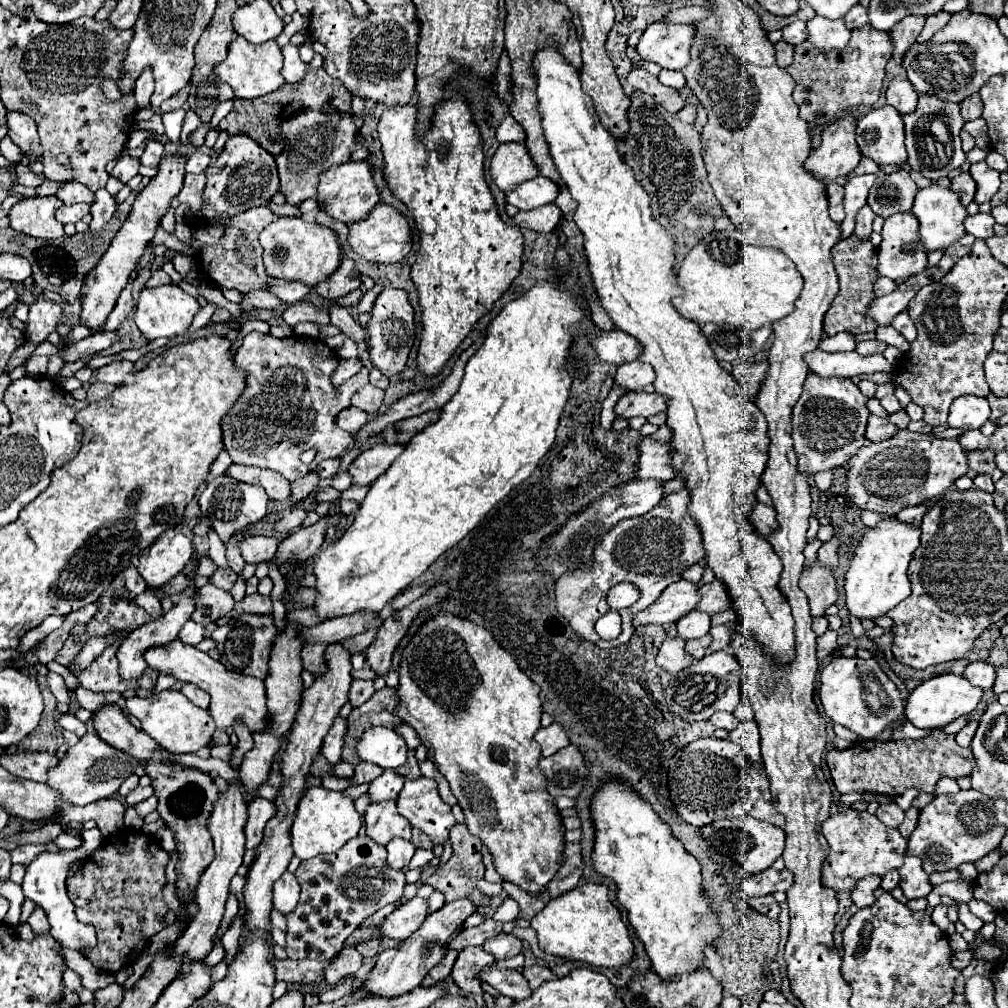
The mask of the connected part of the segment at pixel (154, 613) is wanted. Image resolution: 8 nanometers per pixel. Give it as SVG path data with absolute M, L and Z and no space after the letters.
M142 592L142 594L134 596L134 604L136 604L136 606L140 606L140 608L144 608L144 610L154 618L154 620L162 616L160 600L158 600L154 594L150 594L150 592Z

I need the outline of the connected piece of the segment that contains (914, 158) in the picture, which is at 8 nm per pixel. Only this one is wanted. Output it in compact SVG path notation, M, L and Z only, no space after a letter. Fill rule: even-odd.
M920 94L916 110L912 114L904 114L904 124L906 124L908 162L912 164L912 170L918 170L922 176L936 182L938 178L948 176L952 170L964 164L966 154L962 152L960 130L964 128L966 120L960 112L960 104L948 104L940 100L936 94ZM950 106L956 106L956 108L952 110ZM936 114L944 114L948 122L934 122ZM952 116L958 116L958 122L954 122Z

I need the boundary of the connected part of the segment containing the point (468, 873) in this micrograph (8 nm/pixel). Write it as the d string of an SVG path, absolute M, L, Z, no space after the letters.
M456 824L452 828L450 842L452 842L452 848L454 848L452 858L446 864L442 864L428 880L424 880L424 884L430 884L434 890L442 892L444 894L444 902L454 902L458 898L468 898L468 900L474 902L476 908L488 906L490 904L490 896L482 894L476 888L476 882L484 878L484 862L482 862L482 854L480 854L480 850L482 850L480 838L476 838L474 834L470 834L464 824Z

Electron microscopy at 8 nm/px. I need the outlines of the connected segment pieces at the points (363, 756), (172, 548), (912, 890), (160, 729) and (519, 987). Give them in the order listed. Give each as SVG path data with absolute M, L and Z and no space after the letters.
M368 728L356 744L356 756L360 760L390 770L406 762L406 752L404 740L390 728Z
M184 534L160 536L138 556L138 572L148 586L160 588L180 574L192 556L192 542Z
M906 856L904 864L898 868L900 872L900 888L908 900L912 898L924 898L930 894L932 886L928 886L928 874L922 868L920 858Z
M164 690L150 698L138 698L138 696L128 698L126 712L136 716L142 724L142 730L146 734L150 734L170 754L198 752L200 748L204 748L210 742L210 738L216 730L216 724L214 724L210 712L200 710L198 706L192 706L192 702L188 702L188 698L184 698L184 694L180 694L178 690Z
M484 968L478 972L478 978L492 988L506 988L506 996L512 1000L524 1000L530 992L526 978L518 970Z

